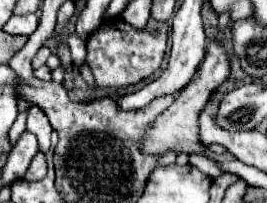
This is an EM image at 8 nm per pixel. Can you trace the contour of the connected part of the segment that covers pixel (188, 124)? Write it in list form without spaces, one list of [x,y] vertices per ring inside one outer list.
[[[214,41],[208,45],[206,49],[206,57],[202,61],[202,65],[198,67],[198,79],[190,81],[186,85],[186,89],[182,91],[182,95],[172,103],[172,107],[168,107],[152,125],[152,129],[148,131],[146,143],[144,143],[144,153],[154,153],[154,155],[164,155],[166,151],[176,151],[176,153],[196,153],[202,151],[202,143],[196,137],[196,117],[200,113],[200,109],[206,105],[208,97],[220,87],[220,83],[228,77],[230,73],[230,63],[228,63],[228,55],[226,49]]]

